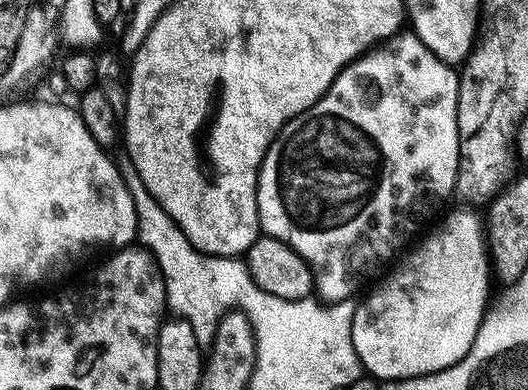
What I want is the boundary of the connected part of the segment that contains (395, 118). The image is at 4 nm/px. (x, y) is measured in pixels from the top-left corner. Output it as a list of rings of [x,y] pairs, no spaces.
[[[395,33],[365,55],[359,55],[353,63],[342,69],[334,78],[331,87],[307,111],[293,115],[271,141],[262,168],[258,171],[258,221],[261,230],[269,238],[288,244],[301,259],[309,263],[311,271],[314,272],[317,294],[322,294],[321,298],[330,305],[349,300],[354,287],[365,281],[370,267],[389,268],[394,251],[405,252],[406,243],[415,242],[414,234],[425,223],[433,221],[434,214],[438,211],[438,203],[454,195],[454,183],[458,180],[458,71],[451,64],[436,57],[436,53],[432,53],[432,49],[428,49],[428,45],[424,45],[424,41],[420,41],[417,35],[402,34]]]

